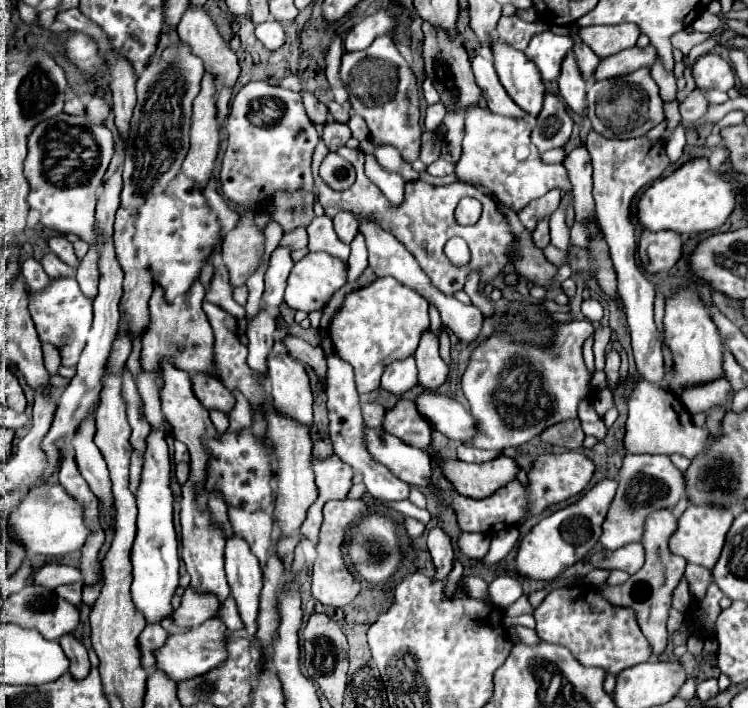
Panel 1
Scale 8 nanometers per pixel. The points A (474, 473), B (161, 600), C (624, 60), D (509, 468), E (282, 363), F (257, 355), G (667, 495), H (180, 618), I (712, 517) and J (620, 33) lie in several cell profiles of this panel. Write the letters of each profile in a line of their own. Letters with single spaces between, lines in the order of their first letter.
A D
B
C
E
F
G
H
I
J

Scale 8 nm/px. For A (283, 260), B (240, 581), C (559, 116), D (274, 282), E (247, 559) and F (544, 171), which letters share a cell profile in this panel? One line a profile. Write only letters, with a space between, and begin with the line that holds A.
A D
B E
C
F

